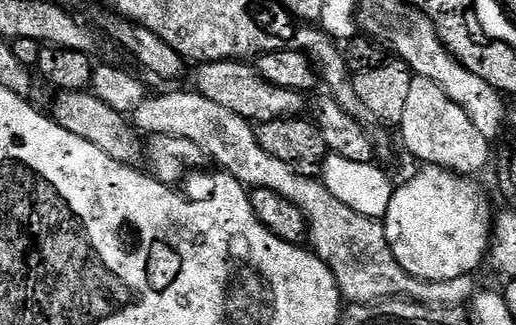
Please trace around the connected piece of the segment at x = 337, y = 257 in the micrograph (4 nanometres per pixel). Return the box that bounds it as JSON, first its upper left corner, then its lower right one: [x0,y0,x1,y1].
[133,90,477,308]

